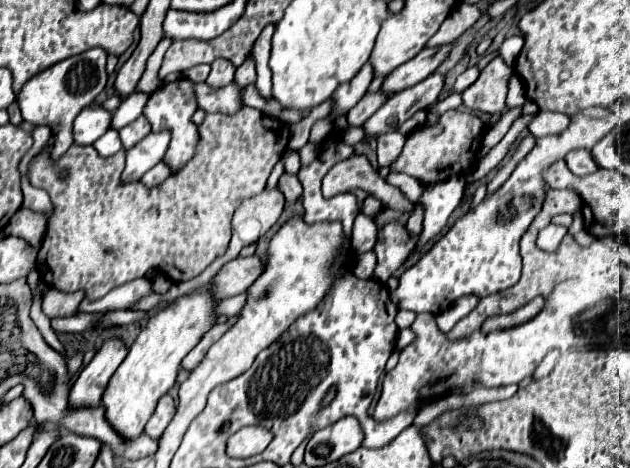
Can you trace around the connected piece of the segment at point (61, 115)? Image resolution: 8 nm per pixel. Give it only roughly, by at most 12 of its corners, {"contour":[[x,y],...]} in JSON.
{"contour":[[103,49],[37,73],[17,93],[23,119],[51,127],[53,157],[107,83]]}

